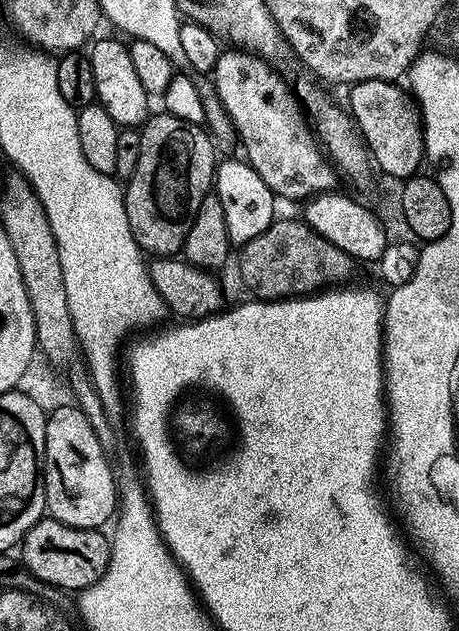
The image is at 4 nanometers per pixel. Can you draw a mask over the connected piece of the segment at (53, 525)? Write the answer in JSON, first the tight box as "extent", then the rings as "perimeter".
{"extent":[19,519,111,591],"perimeter":[[[52,519],[36,521],[25,532],[25,539],[19,546],[20,564],[24,565],[31,575],[35,575],[43,583],[54,585],[55,588],[64,591],[90,589],[104,575],[109,566],[109,547],[111,541],[106,534],[105,537],[103,534],[104,532],[101,529],[80,529],[79,527],[64,525]]]}

